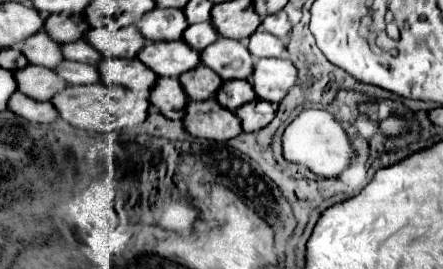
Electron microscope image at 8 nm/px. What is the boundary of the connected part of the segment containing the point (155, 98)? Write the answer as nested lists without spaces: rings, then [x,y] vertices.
[[[159,77],[155,81],[155,87],[149,91],[149,103],[159,109],[159,113],[167,119],[183,119],[187,95],[181,89],[181,83],[177,79]]]

